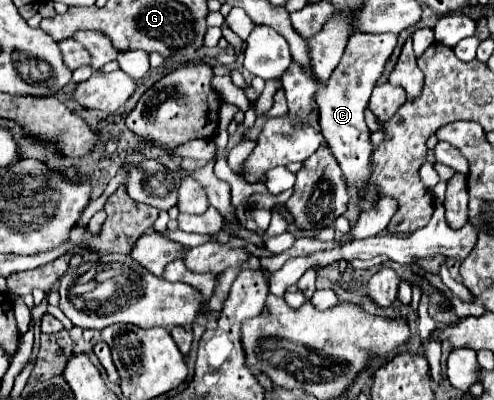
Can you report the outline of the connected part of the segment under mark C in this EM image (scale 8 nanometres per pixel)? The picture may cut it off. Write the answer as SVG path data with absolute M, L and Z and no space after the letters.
M356 32L348 40L348 50L340 62L340 66L334 70L332 78L328 80L328 86L320 86L318 94L318 106L320 106L320 126L322 134L328 140L332 154L336 156L346 182L350 186L358 188L358 196L374 208L378 204L378 190L372 186L372 152L374 146L370 142L370 130L364 122L364 108L368 104L368 98L382 76L394 48L398 44L398 34L386 32L386 34L368 34L368 32Z

